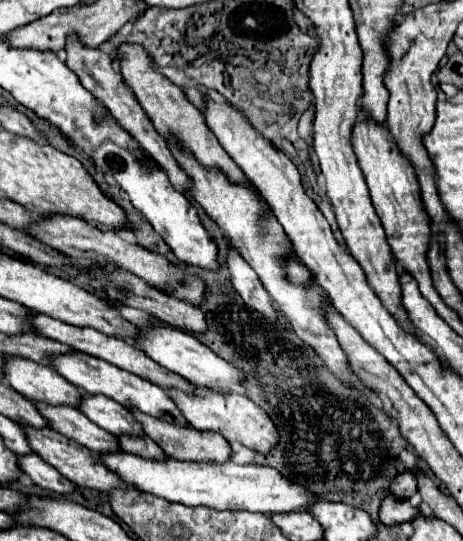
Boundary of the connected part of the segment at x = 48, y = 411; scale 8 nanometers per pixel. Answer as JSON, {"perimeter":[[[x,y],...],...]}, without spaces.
{"perimeter":[[[34,403],[40,415],[46,419],[48,427],[64,437],[88,447],[94,453],[110,453],[120,451],[118,441],[112,433],[98,429],[88,417],[82,417],[76,407],[70,405],[48,405],[48,403]]]}

